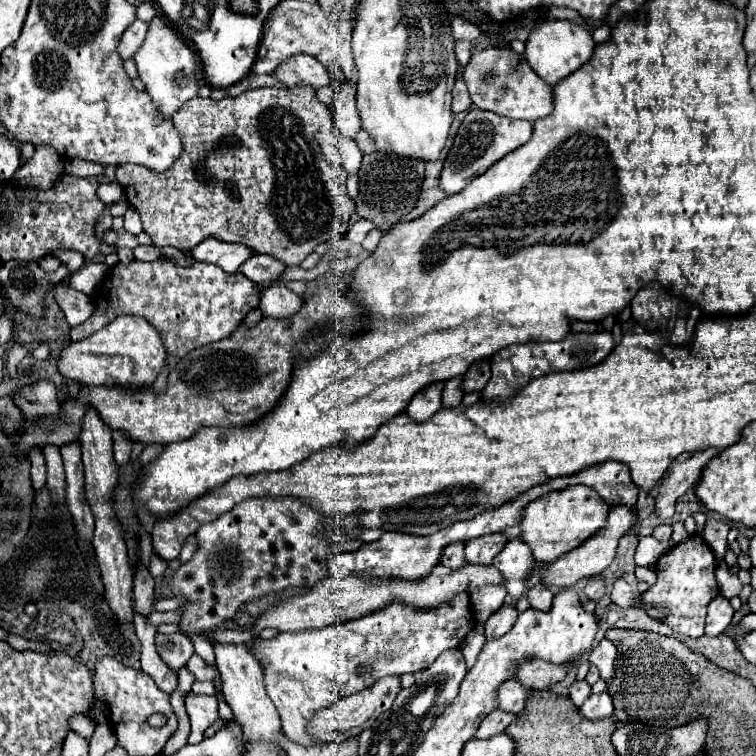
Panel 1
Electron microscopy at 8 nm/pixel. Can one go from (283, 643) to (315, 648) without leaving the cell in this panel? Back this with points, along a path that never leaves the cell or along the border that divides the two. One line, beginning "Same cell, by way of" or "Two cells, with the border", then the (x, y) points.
Same cell, by way of (301, 638)

